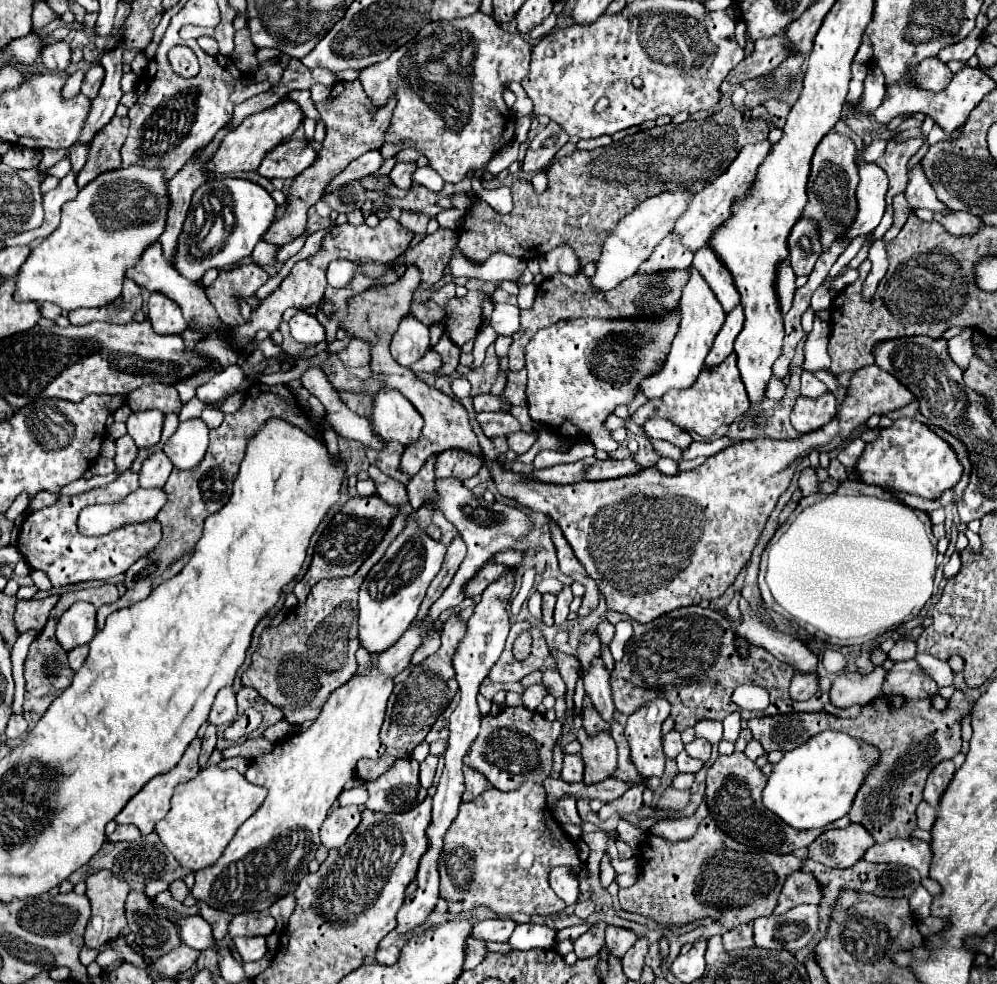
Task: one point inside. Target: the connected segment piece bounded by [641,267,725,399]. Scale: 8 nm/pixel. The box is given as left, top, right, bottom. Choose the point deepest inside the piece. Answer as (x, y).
(701, 318)

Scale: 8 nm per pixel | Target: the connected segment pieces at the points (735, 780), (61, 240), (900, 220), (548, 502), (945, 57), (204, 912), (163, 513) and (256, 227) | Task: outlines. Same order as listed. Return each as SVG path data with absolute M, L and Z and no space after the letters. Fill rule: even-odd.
M731 753L731 755L719 755L717 761L707 771L707 793L705 801L709 807L709 815L715 819L717 827L733 837L735 841L741 841L743 845L749 845L753 849L765 849L769 853L793 853L795 849L809 847L823 831L847 827L851 821L849 817L843 817L827 827L811 829L811 831L797 831L791 825L785 825L785 821L779 821L775 813L769 813L761 801L761 793L765 789L767 777L763 771L749 761L743 753Z
M131 165L129 169L113 169L101 173L89 185L85 185L73 201L63 205L59 227L43 239L39 247L31 251L27 261L21 265L17 275L15 301L51 301L65 311L79 307L103 307L121 295L125 273L129 265L141 259L141 253L159 241L165 231L169 209L169 189L165 173L161 169L145 169L143 165Z
M903 193L896 195L893 198L893 208L894 208L894 221L893 225L891 225L891 229L885 233L885 237L883 237L883 241L885 243L889 243L899 231L901 231L901 227L905 224L911 210L908 208L908 203Z
M869 365L853 373L851 385L847 389L847 399L841 401L837 417L829 425L813 433L803 433L793 441L761 439L735 443L719 451L717 455L707 457L707 461L693 471L663 475L657 467L645 467L633 477L551 485L529 481L521 473L503 471L503 467L495 461L491 465L491 477L501 495L515 499L519 505L531 511L541 511L559 523L575 557L583 563L587 575L597 581L607 601L607 609L625 613L639 623L649 623L673 609L699 605L703 599L717 599L733 585L741 569L751 559L751 551L757 545L779 495L789 487L799 457L807 455L811 447L819 451L831 451L843 445L851 437L851 431L865 423L871 415L901 409L911 401L915 401L915 397L909 393L909 389L905 389L905 385L901 385L893 375L885 373L877 365Z
M969 33L969 37L967 39L963 39L963 41L959 41L959 43L955 43L955 45L951 45L951 47L945 47L943 51L939 51L939 59L941 61L951 61L951 59L959 59L959 61L967 61L973 53L975 53L975 49L979 47L979 43L981 43L981 37L979 35L975 35L975 33Z
M199 903L199 909L199 915L211 925L213 937L217 941L221 941L227 935L227 925L231 921L231 915L225 913L225 911L217 911L217 909L213 909L211 905L205 905L205 903Z
M255 383L253 391L249 391L245 395L245 403L241 405L241 409L237 409L235 413L227 413L223 423L215 429L209 431L211 443L209 449L205 453L205 459L195 465L193 469L173 469L171 477L165 483L165 491L169 493L169 499L165 503L165 507L157 513L157 521L161 521L163 527L163 539L161 543L145 557L141 557L137 563L131 565L129 575L125 573L125 587L127 593L123 597L119 597L119 601L111 603L111 605L103 605L97 611L97 629L101 629L105 625L107 615L111 615L117 609L129 607L131 603L143 601L151 589L153 589L153 579L157 575L161 575L165 571L165 567L173 561L177 561L185 551L193 551L193 545L199 541L201 531L203 531L203 521L207 515L219 511L231 497L231 485L237 477L239 471L239 463L243 459L245 453L245 443L247 439L259 429L259 425L271 417L281 417L297 427L301 427L305 433L311 435L319 435L309 423L307 423L307 413L305 409L299 405L299 413L297 413L297 401L295 395L285 387L285 385L265 385L265 383Z
M221 177L221 179L203 183L193 195L193 201L183 225L183 229L197 229L197 231L183 231L173 267L189 281L197 281L203 277L203 273L209 267L225 269L235 265L243 257L251 255L257 241L265 235L265 231L273 223L275 209L277 209L277 203L269 195L269 191L265 191L261 185L249 179ZM197 207L205 209L205 221L201 225L197 225L197 217L195 217Z

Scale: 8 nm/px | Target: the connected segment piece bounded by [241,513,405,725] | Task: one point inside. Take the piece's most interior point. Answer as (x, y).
(299, 663)

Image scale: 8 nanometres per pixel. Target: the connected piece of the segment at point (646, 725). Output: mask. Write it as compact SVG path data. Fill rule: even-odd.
M653 699L629 715L625 737L631 747L631 761L645 777L663 777L665 755L661 747L661 725L669 717L669 703Z

